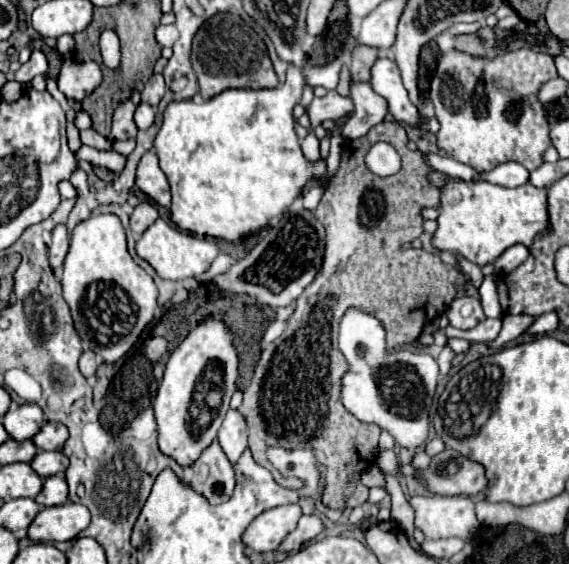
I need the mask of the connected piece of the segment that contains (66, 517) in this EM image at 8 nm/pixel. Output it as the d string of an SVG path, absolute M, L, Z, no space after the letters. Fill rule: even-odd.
M82 504L42 508L28 528L28 538L32 542L68 542L76 538L88 524L90 512Z

